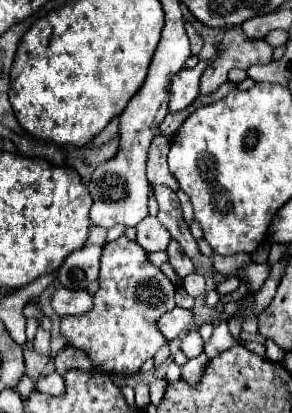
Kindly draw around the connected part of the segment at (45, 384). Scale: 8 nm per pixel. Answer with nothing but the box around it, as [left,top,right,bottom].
[37,373,65,397]

